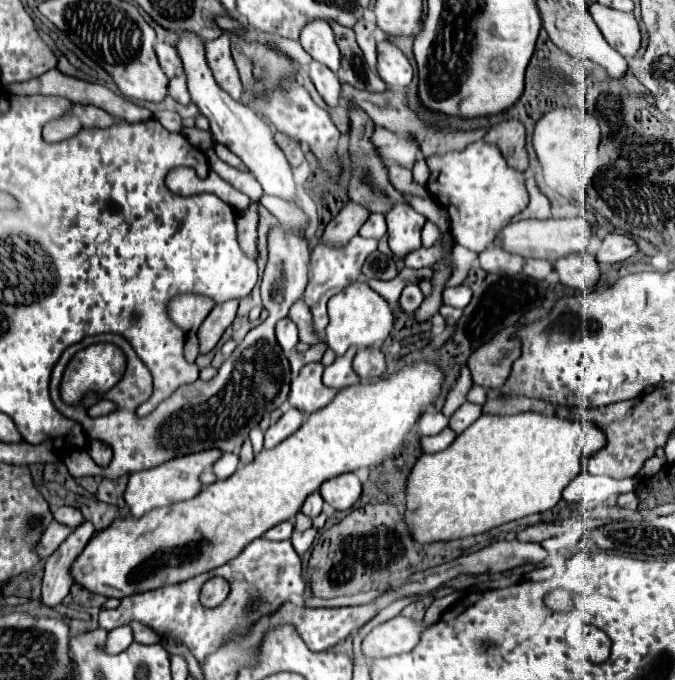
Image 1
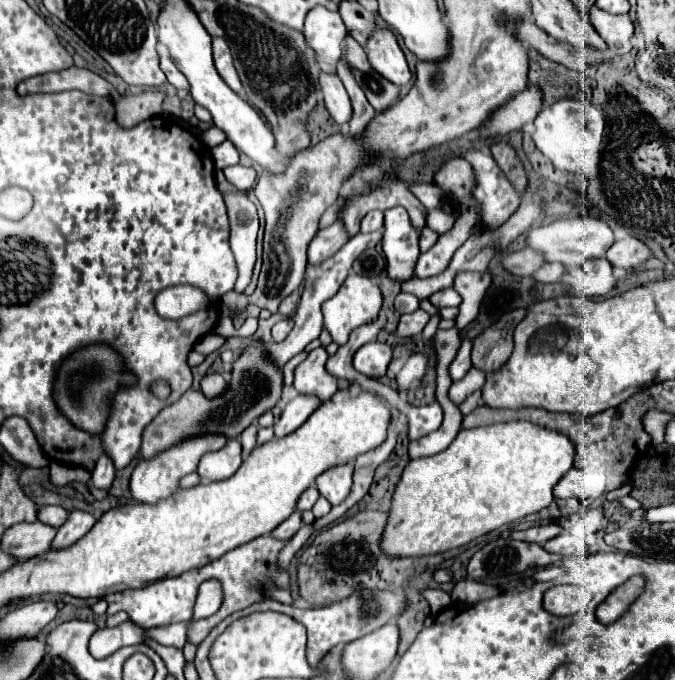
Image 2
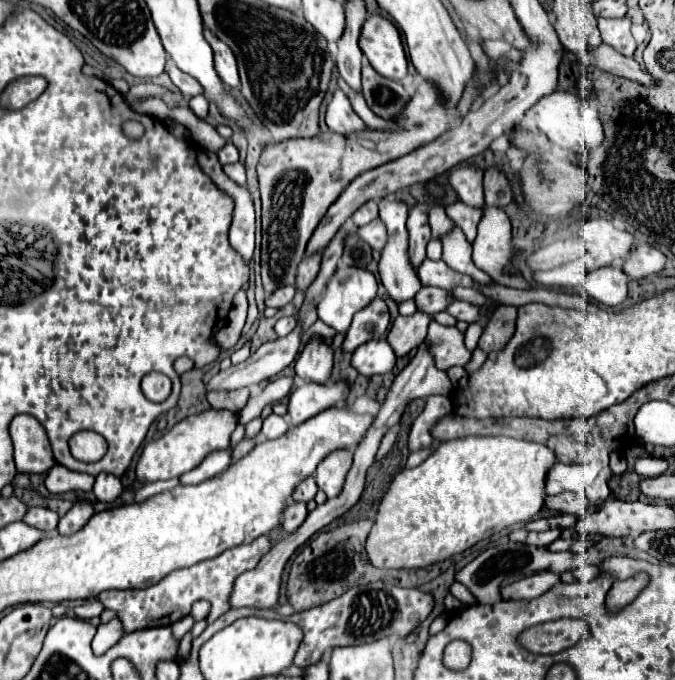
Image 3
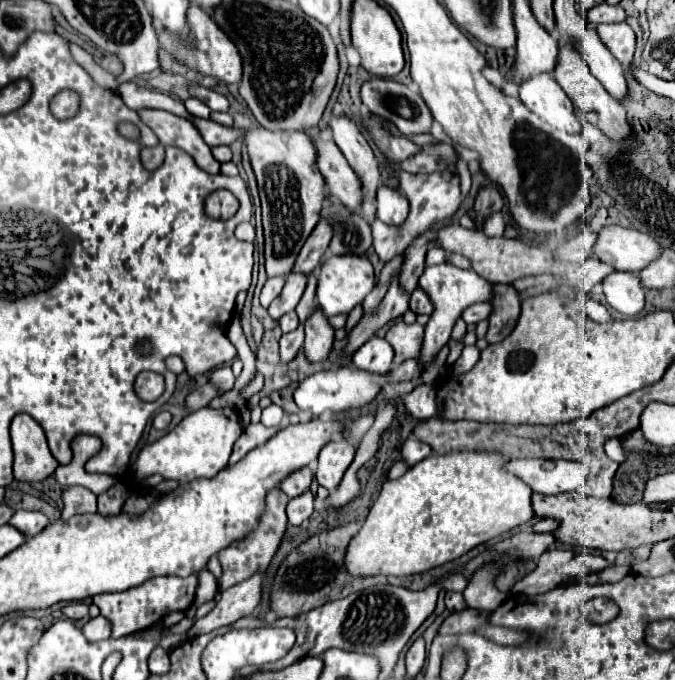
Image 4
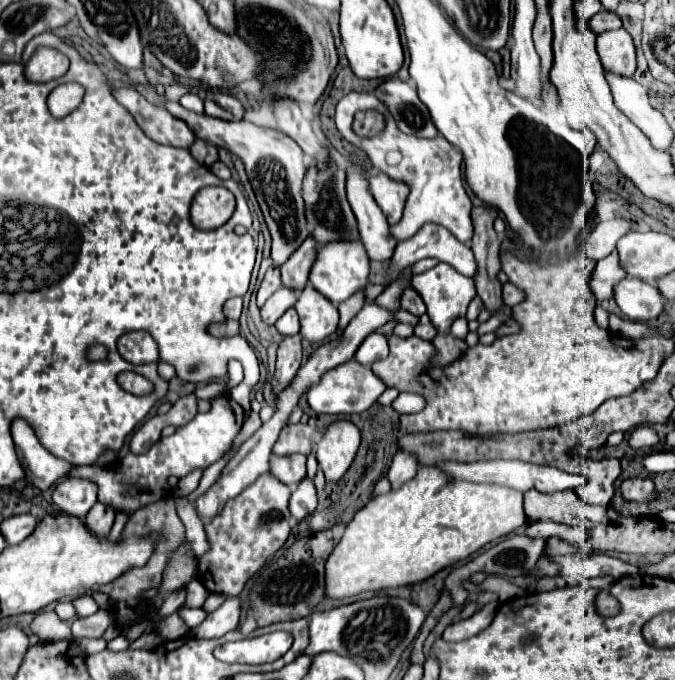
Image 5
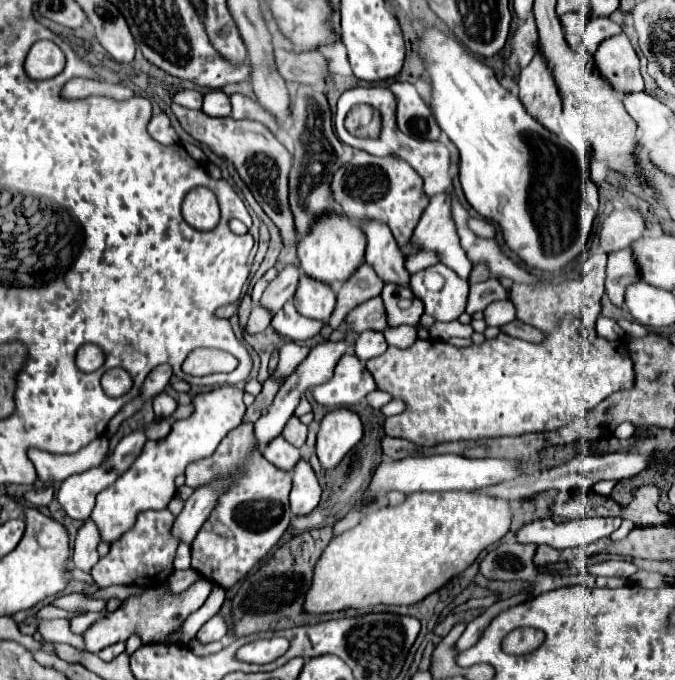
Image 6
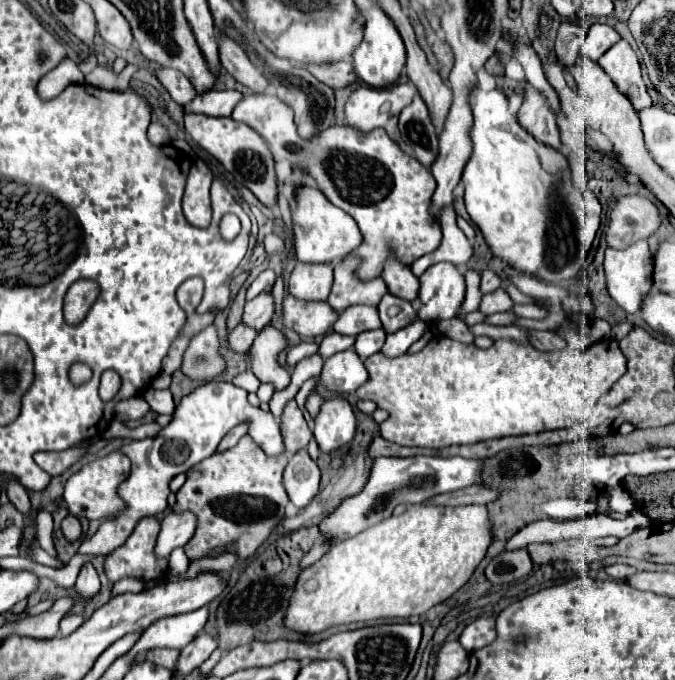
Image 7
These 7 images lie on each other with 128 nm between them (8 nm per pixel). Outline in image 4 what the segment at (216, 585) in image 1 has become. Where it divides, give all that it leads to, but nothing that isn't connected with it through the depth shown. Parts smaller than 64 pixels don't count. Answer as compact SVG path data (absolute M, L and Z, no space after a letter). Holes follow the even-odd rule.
M202 570L202 572L200 572L200 584L198 584L196 598L194 598L194 606L200 608L202 604L214 600L216 592L218 592L218 586L216 586L214 576L212 576L208 570ZM104 616L90 618L90 620L82 626L82 632L84 632L84 636L88 638L88 642L100 642L100 640L106 640L106 638L112 634L112 624L110 624Z

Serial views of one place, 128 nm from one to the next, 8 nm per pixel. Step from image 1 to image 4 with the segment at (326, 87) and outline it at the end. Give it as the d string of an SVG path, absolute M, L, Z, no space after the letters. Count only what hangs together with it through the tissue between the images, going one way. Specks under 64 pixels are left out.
M334 114L330 120L330 130L334 134L334 142L340 148L340 152L346 156L348 164L356 170L356 174L362 180L364 194L368 196L368 204L364 204L364 216L368 222L376 216L376 190L380 186L380 168L374 160L374 152L368 144L368 140L362 134L362 128L356 120L352 120L346 114Z

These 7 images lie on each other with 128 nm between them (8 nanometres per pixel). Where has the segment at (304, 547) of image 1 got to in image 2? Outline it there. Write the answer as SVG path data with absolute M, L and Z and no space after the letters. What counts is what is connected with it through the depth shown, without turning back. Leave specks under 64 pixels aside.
M392 410L392 424L390 424L390 430L388 430L388 440L384 444L380 444L378 448L362 454L356 458L356 478L354 478L354 490L352 490L352 496L348 500L344 500L342 504L334 506L332 512L328 516L322 516L314 522L314 530L322 530L326 528L328 524L334 522L334 518L340 518L346 514L346 510L350 506L354 506L366 492L368 492L368 486L372 482L372 476L374 476L374 470L390 456L390 452L394 450L394 444L396 444L396 418L398 418L398 410Z

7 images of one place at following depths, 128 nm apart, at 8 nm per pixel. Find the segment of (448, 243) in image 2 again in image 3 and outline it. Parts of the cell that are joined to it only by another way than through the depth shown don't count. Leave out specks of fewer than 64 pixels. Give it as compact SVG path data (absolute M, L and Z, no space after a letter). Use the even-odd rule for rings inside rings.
M458 166L448 176L450 188L456 192L458 200L472 206L484 208L484 190L482 190L482 170L478 166ZM426 258L418 266L418 278L424 286L438 286L444 290L452 290L454 286L474 286L474 282L468 276L462 276L446 266L444 260L430 260Z

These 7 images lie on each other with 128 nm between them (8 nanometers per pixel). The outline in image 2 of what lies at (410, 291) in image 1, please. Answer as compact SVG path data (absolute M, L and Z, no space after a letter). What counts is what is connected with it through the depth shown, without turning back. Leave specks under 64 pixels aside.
M400 292L398 296L396 296L396 310L400 312L400 314L406 314L406 312L414 312L416 308L418 308L418 298L414 296L414 294L410 294L410 292Z

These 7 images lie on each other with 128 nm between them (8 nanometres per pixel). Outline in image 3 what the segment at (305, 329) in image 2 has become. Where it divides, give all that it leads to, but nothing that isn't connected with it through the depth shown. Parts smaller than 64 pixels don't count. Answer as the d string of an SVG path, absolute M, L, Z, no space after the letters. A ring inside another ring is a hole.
M374 220L374 224L366 224L364 228L358 228L358 238L382 250L382 246L386 244L386 228L380 220ZM298 320L296 328L276 342L262 344L250 358L242 364L230 366L228 370L220 370L208 382L208 390L236 390L242 386L254 386L262 380L270 380L284 368L288 368L302 346L302 322Z

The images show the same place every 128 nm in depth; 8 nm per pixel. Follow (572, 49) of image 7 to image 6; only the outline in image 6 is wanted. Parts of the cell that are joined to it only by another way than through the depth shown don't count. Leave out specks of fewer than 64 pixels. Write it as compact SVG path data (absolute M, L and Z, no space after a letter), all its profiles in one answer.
M570 12L560 18L560 22L565 28L565 40L569 46L580 44L588 19L588 12L586 12L586 16L580 12Z

